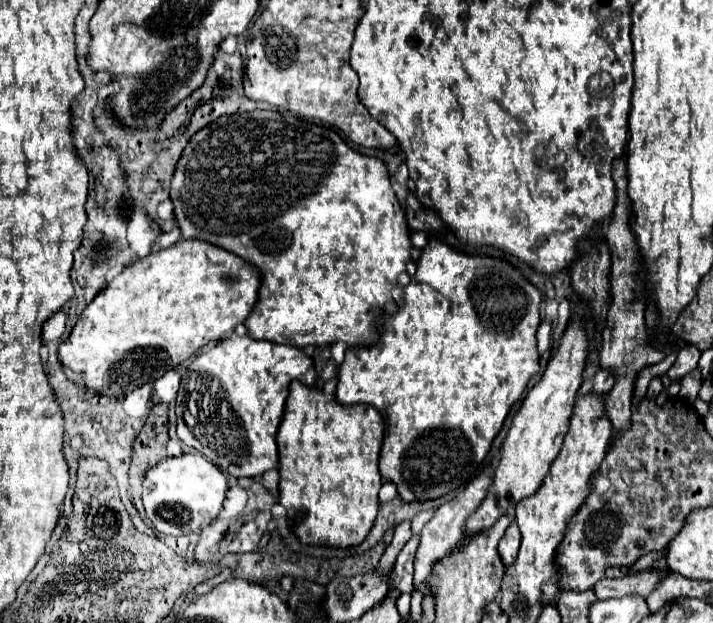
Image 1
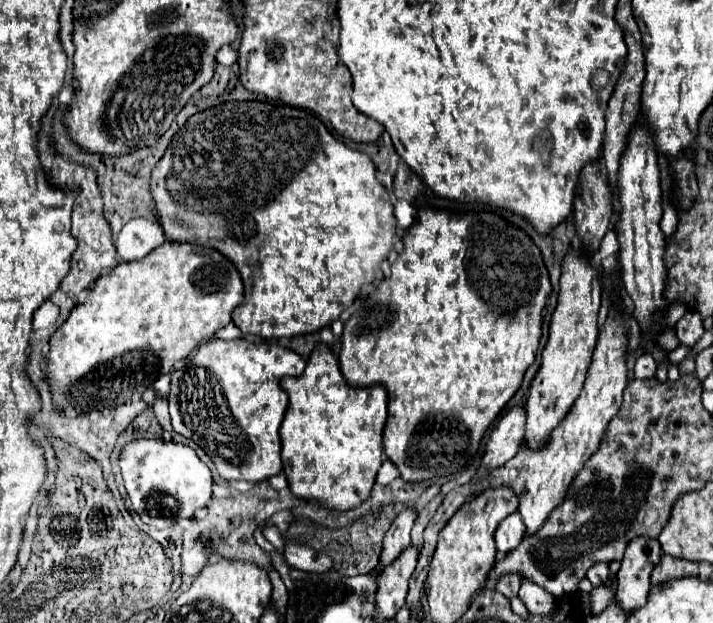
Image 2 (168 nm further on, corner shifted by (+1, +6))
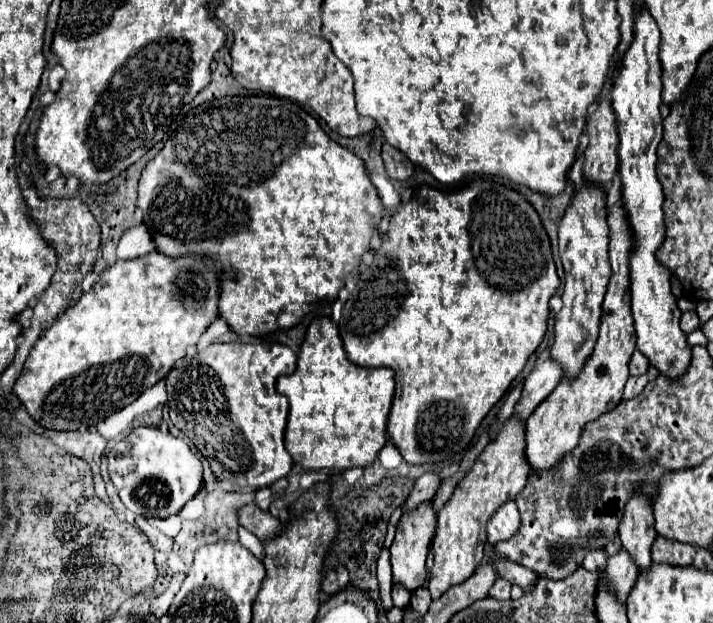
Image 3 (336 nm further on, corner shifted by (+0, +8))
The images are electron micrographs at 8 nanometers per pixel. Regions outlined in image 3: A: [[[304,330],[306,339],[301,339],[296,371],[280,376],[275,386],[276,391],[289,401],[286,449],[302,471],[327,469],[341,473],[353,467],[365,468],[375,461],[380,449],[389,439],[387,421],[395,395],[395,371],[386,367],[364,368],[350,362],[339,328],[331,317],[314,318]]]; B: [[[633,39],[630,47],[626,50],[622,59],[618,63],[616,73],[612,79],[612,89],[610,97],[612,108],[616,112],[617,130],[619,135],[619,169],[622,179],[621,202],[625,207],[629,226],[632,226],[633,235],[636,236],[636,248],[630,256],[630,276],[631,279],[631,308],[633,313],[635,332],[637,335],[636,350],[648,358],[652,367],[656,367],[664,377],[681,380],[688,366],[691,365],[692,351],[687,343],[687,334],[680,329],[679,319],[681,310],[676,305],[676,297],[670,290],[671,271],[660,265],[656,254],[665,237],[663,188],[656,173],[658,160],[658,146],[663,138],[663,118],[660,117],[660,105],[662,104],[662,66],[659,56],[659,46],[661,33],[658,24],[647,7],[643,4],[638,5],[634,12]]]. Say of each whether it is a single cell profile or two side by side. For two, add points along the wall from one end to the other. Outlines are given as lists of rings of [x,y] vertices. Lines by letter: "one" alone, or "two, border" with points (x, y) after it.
A: one
B: one

